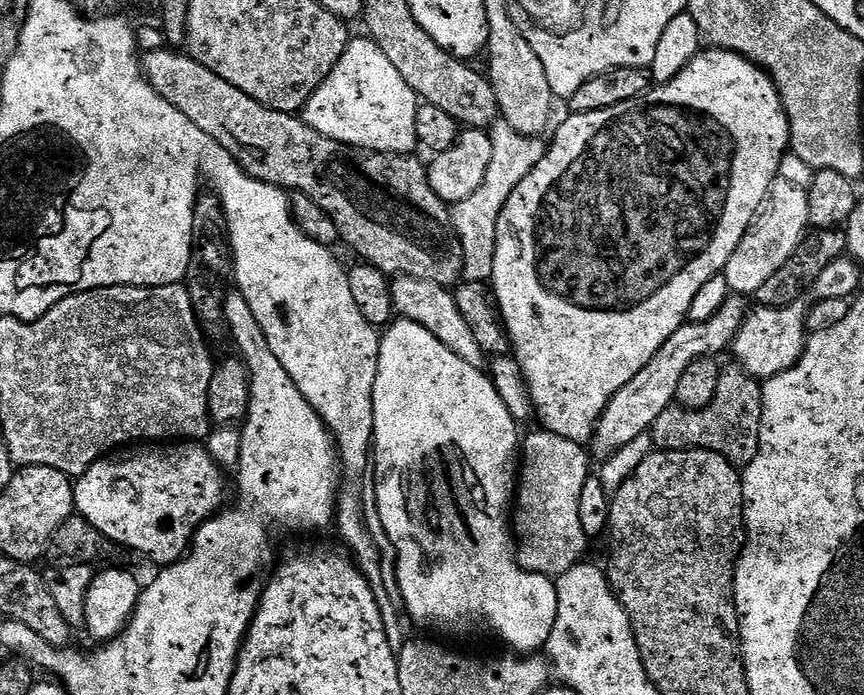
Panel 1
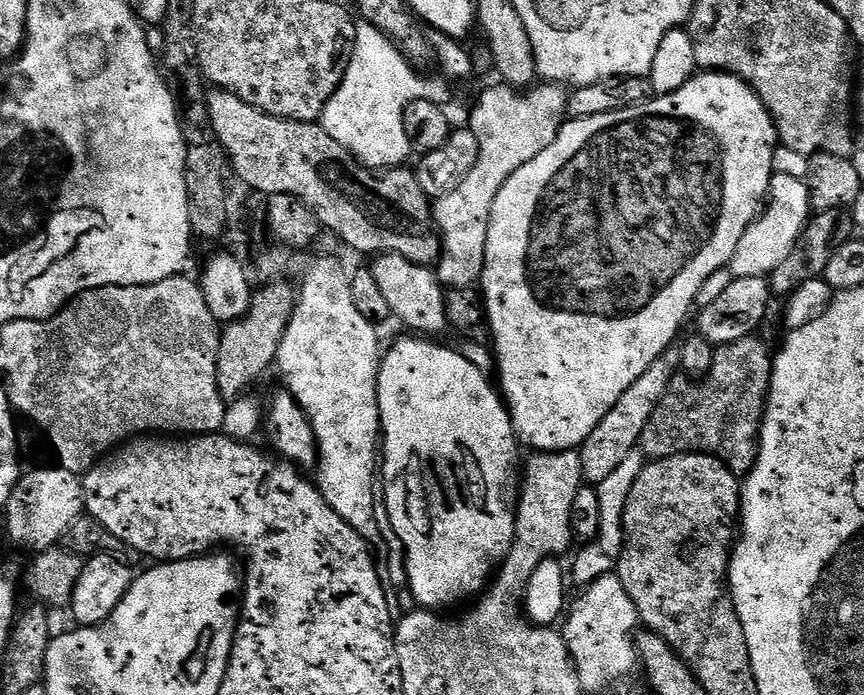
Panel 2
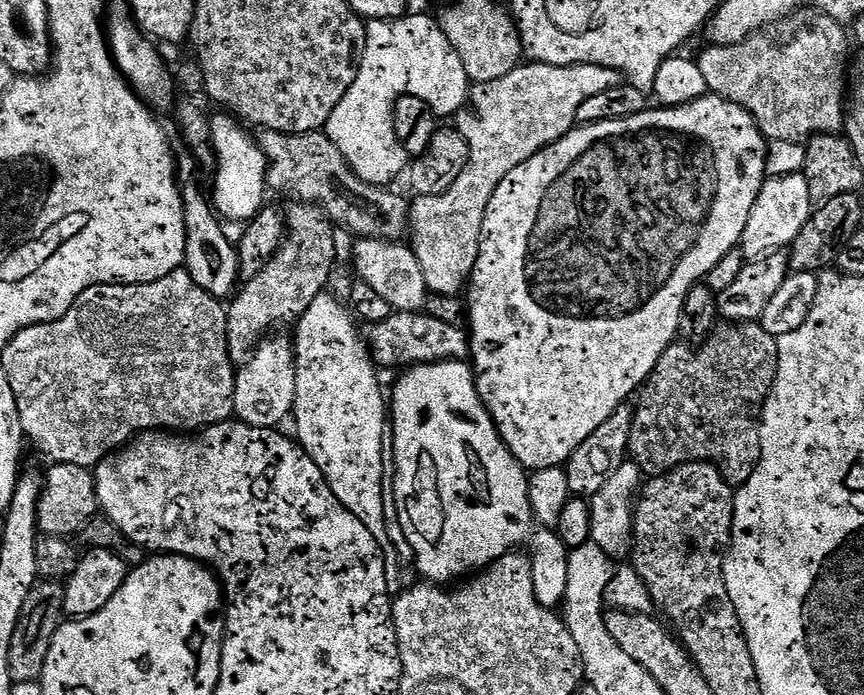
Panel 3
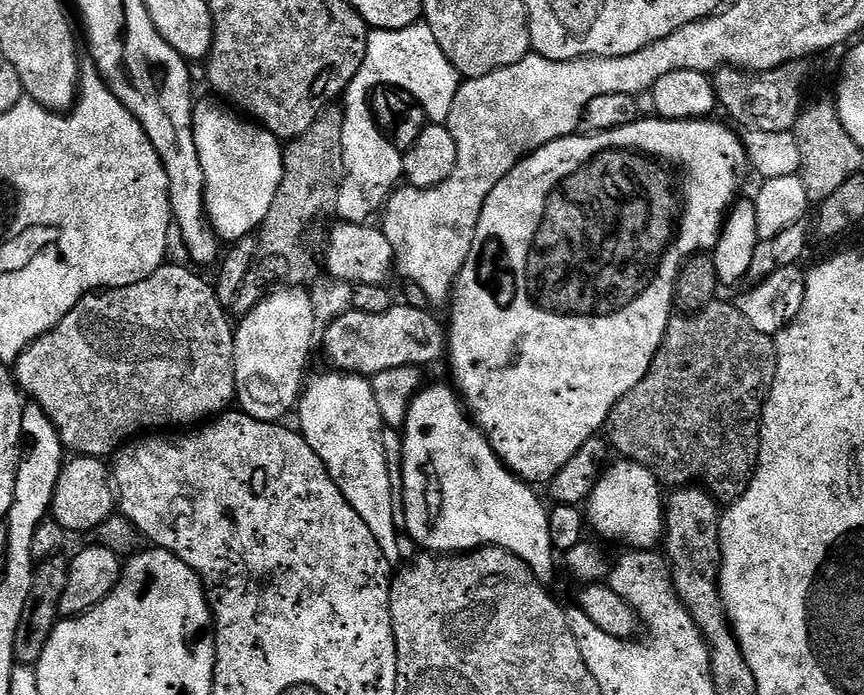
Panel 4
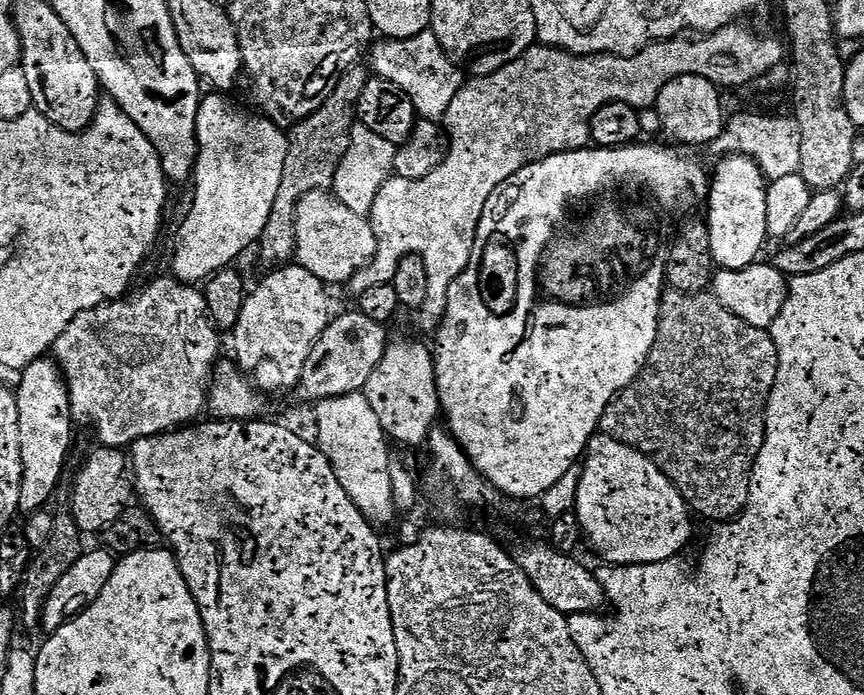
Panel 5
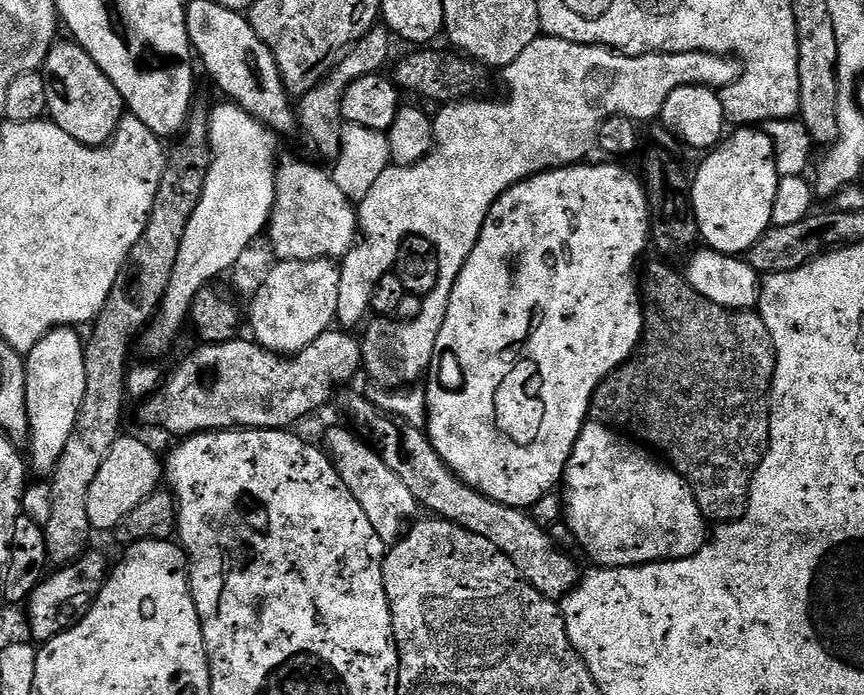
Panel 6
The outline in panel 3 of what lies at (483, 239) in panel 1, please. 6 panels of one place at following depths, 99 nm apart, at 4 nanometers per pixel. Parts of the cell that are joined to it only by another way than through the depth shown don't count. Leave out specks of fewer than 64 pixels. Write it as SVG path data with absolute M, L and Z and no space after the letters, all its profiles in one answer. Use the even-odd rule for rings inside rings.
M521 63L506 78L494 78L494 82L477 84L468 93L468 103L456 113L454 127L466 138L470 158L466 170L458 174L458 182L437 196L416 196L410 204L410 247L422 266L429 289L438 294L460 296L472 278L472 271L478 262L478 250L482 238L482 226L486 218L486 206L498 190L498 182L510 174L522 162L534 158L540 149L558 142L565 134L577 127L578 106L610 86L618 86L622 77L618 70L597 64L575 64L574 66L554 66L553 64Z

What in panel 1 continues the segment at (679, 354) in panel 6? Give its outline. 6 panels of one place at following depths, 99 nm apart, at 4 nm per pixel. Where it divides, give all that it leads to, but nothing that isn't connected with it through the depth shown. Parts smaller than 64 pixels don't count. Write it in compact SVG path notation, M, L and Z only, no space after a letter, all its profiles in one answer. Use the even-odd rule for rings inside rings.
M739 366L725 367L718 378L718 394L714 394L714 402L702 410L690 410L673 406L662 410L658 422L652 427L652 443L662 452L687 452L690 448L701 448L707 452L722 454L730 463L743 470L758 454L760 445L760 423L762 422L762 402L764 401L764 389L761 381L751 376L748 371Z

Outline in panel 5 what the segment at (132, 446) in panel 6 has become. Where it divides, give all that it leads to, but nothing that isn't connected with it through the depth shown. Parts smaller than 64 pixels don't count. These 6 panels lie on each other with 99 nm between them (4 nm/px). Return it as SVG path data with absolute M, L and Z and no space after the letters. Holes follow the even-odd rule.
M97 447L97 452L88 456L72 484L72 505L70 511L81 533L103 533L134 500L134 469L127 451L119 448Z

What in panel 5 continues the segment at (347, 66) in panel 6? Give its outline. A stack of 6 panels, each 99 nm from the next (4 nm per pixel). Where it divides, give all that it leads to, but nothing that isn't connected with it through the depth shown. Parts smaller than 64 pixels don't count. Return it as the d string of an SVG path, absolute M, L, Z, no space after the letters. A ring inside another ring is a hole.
M367 63L355 64L334 86L334 94L302 122L295 124L287 133L288 149L286 166L282 166L282 182L278 182L278 198L274 198L274 207L270 209L270 218L266 218L266 230L262 230L258 241L260 256L268 266L288 266L296 255L296 215L300 200L311 192L322 192L331 189L334 174L350 150L352 129L356 127L356 103L362 98L362 90L370 78Z

